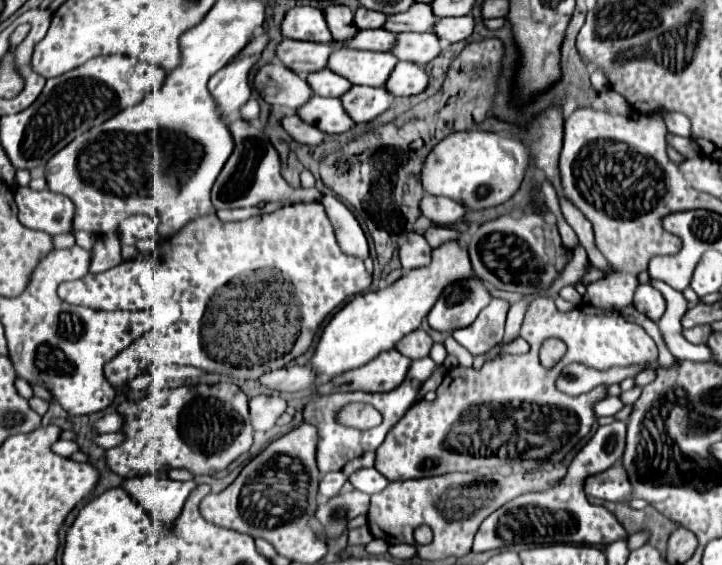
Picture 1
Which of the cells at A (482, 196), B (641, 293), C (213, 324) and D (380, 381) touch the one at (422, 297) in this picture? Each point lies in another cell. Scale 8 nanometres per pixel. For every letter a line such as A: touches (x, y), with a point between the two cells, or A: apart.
A: apart
B: apart
C: touches (353, 297)
D: touches (364, 364)

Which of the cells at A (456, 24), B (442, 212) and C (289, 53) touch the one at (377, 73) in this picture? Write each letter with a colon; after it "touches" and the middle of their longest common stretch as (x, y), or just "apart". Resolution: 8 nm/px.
A: apart
B: apart
C: touches (328, 57)

